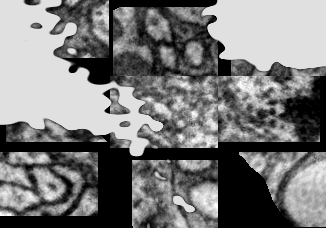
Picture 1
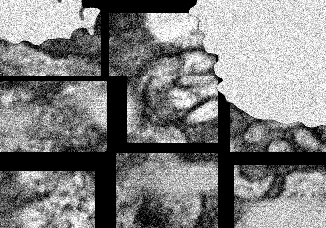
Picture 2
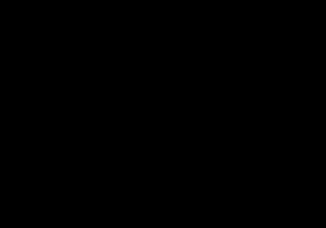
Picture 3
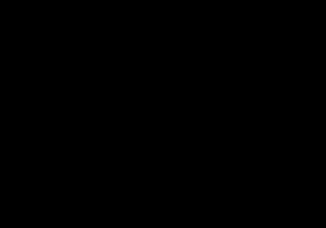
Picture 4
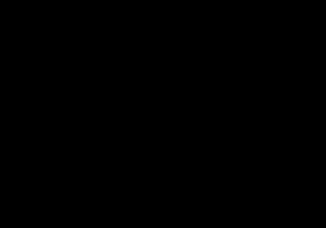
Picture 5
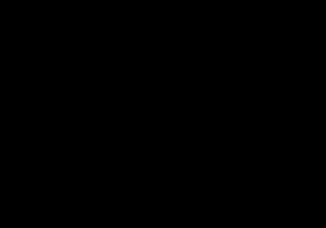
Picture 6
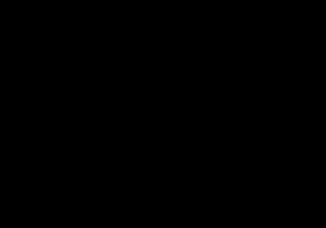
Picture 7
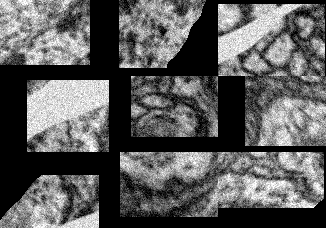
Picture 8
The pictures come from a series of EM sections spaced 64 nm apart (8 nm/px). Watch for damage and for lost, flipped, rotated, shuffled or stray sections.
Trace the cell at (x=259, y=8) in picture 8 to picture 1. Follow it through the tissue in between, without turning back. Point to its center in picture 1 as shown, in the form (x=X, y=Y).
(x=212, y=200)

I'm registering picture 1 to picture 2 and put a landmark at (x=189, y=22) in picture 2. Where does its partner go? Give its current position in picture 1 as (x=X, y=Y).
(x=321, y=191)

